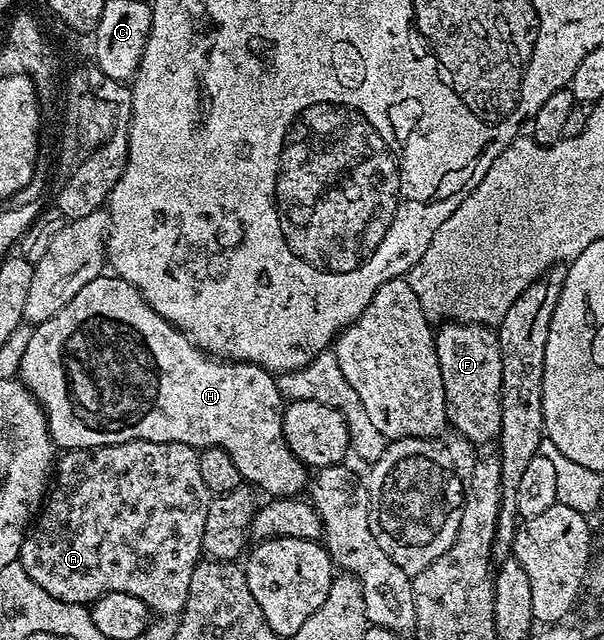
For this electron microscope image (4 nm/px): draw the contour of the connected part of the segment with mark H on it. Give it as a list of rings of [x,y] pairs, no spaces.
[[[95,277],[58,315],[35,326],[26,351],[22,351],[18,377],[43,409],[57,450],[97,449],[131,441],[182,443],[197,451],[218,447],[234,459],[241,478],[249,486],[260,485],[269,498],[295,497],[303,494],[309,484],[309,470],[286,447],[282,435],[286,402],[280,395],[277,378],[261,365],[217,359],[204,353],[154,312],[138,290],[121,277]]]

